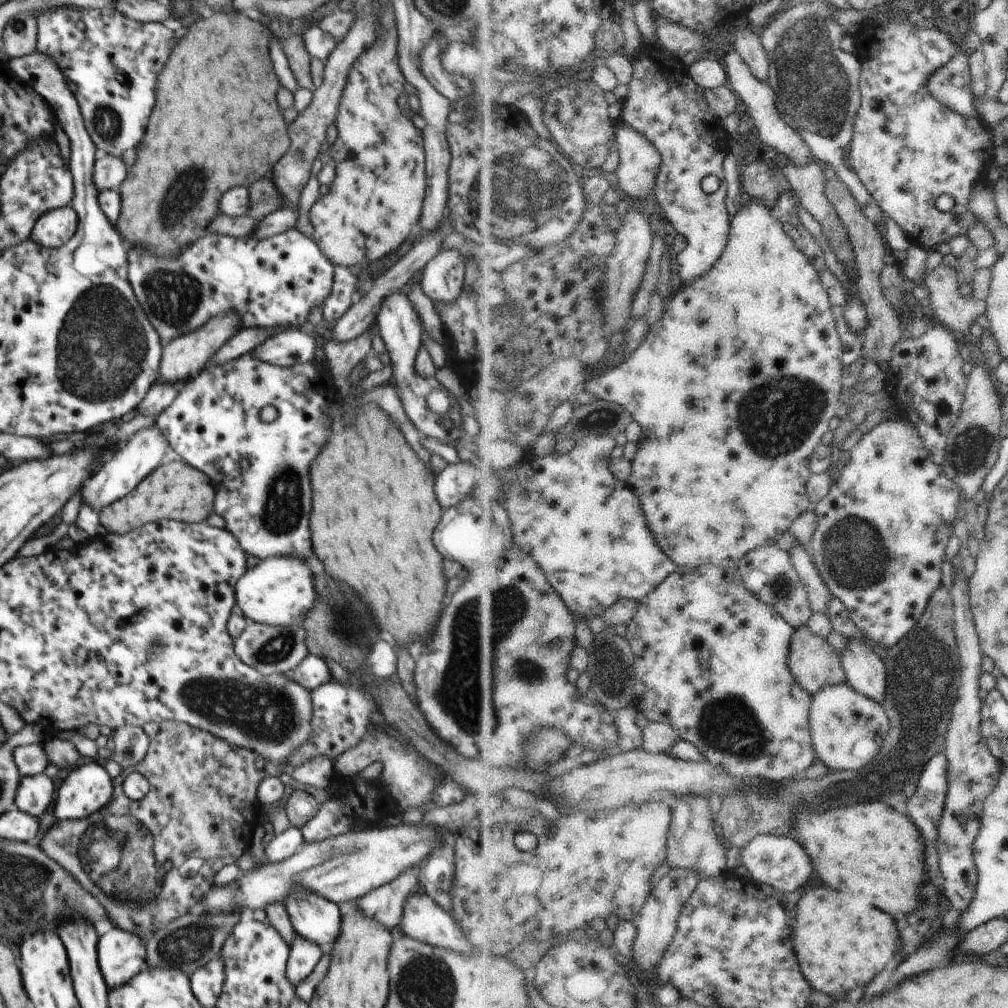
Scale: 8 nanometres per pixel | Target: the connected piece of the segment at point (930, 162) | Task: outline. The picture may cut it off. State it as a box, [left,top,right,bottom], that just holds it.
[848,20,996,251]

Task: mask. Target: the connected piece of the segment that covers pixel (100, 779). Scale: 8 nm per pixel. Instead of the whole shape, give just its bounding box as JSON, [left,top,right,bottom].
[53,762,112,820]

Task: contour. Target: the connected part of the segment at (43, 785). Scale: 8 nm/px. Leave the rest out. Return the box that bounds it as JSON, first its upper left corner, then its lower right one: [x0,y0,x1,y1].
[14,773,54,818]

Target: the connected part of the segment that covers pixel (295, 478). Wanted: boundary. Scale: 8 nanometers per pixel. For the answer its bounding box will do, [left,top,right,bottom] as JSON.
[156,352,339,561]

